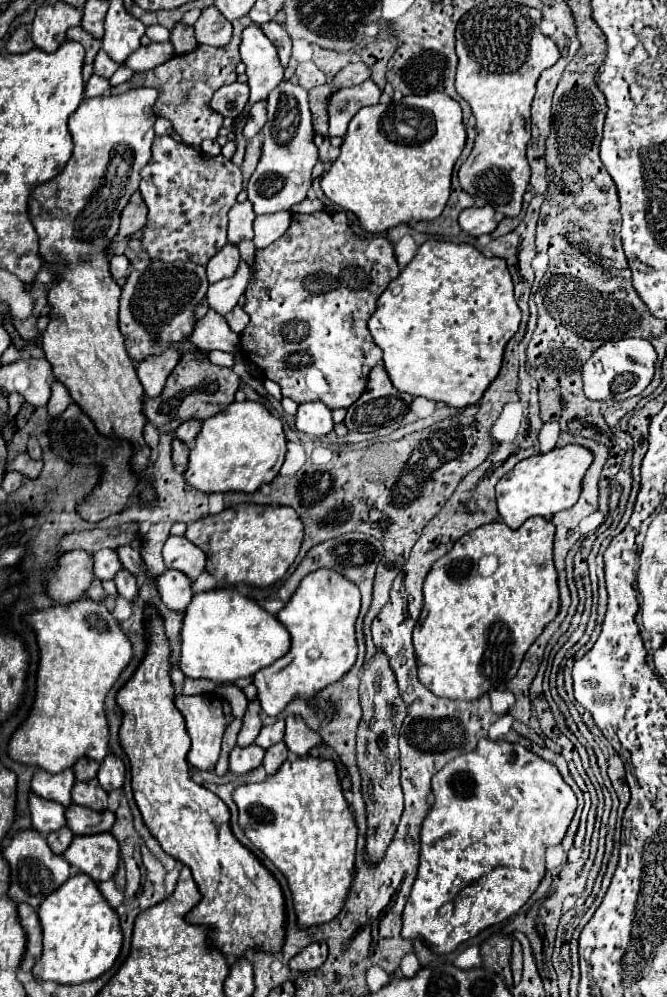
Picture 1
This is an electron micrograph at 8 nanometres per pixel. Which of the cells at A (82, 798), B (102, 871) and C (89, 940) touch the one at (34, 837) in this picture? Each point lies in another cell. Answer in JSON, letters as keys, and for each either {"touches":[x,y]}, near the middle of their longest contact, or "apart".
{"A":"apart","B":{"touches":[66,860]},"C":{"touches":[53,890]}}

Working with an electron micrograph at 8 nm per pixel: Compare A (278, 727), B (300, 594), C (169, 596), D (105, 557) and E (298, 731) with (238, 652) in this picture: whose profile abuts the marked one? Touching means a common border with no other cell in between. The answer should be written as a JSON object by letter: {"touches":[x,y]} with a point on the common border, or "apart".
{"A":"apart","B":{"touches":[287,648]},"C":{"touches":[188,605]},"D":"apart","E":"apart"}

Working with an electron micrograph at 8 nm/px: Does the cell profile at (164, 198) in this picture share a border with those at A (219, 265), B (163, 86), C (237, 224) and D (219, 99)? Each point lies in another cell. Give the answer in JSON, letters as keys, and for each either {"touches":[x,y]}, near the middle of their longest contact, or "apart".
{"A":{"touches":[215,254]},"B":{"touches":[185,142]},"C":{"touches":[227,221]},"D":"apart"}

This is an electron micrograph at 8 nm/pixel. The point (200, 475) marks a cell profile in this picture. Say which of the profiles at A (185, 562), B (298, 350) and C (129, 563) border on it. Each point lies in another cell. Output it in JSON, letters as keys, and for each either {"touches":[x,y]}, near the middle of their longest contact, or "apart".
{"A":"apart","B":"apart","C":"apart"}

